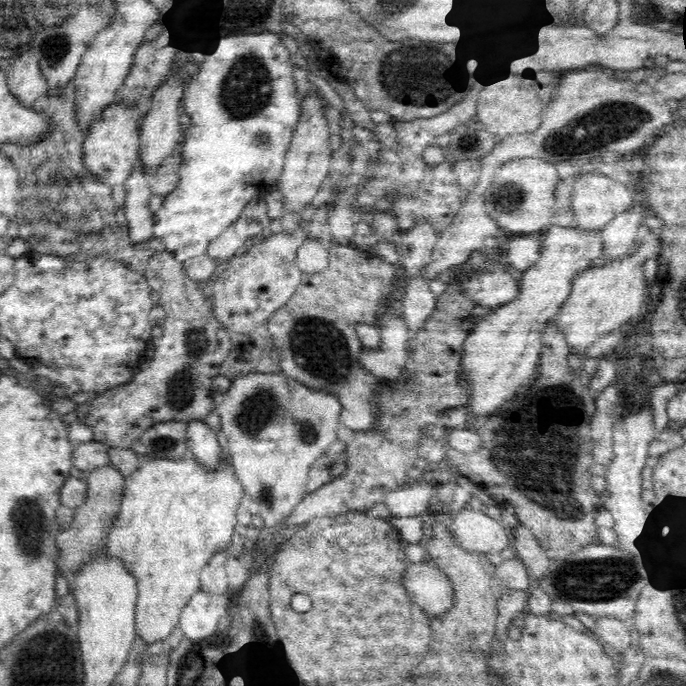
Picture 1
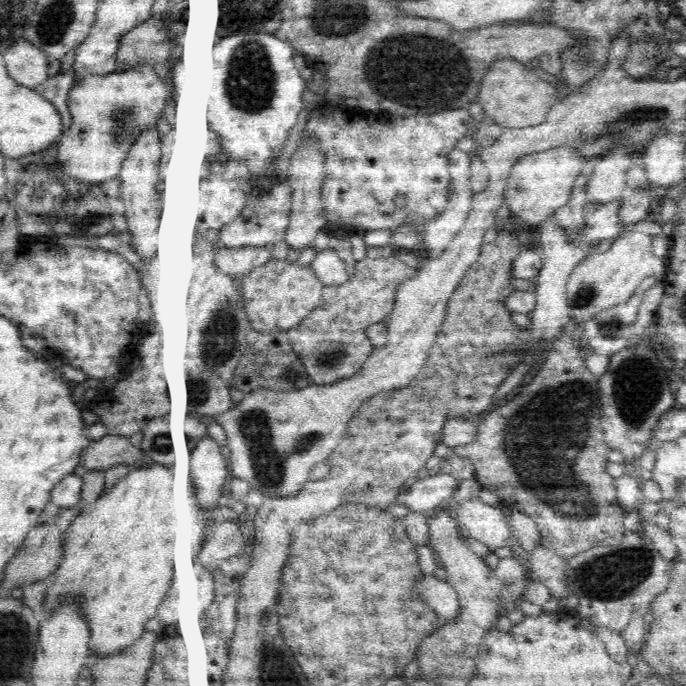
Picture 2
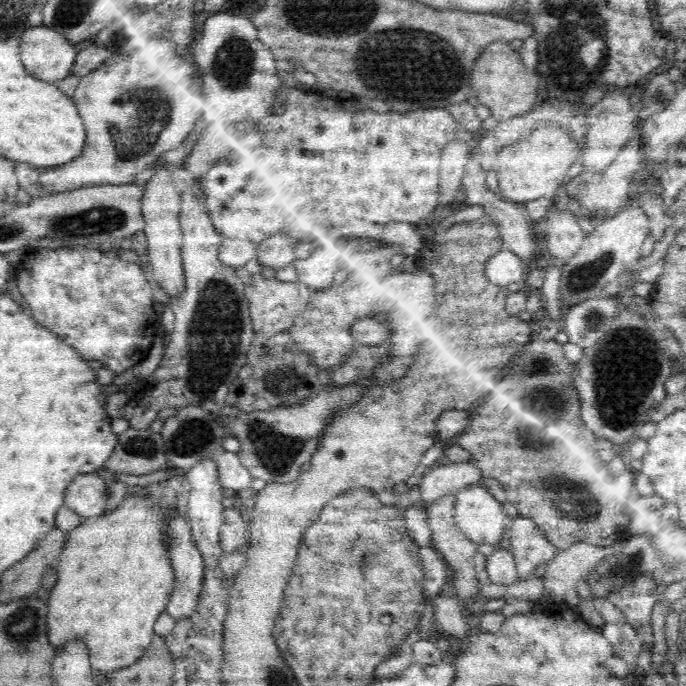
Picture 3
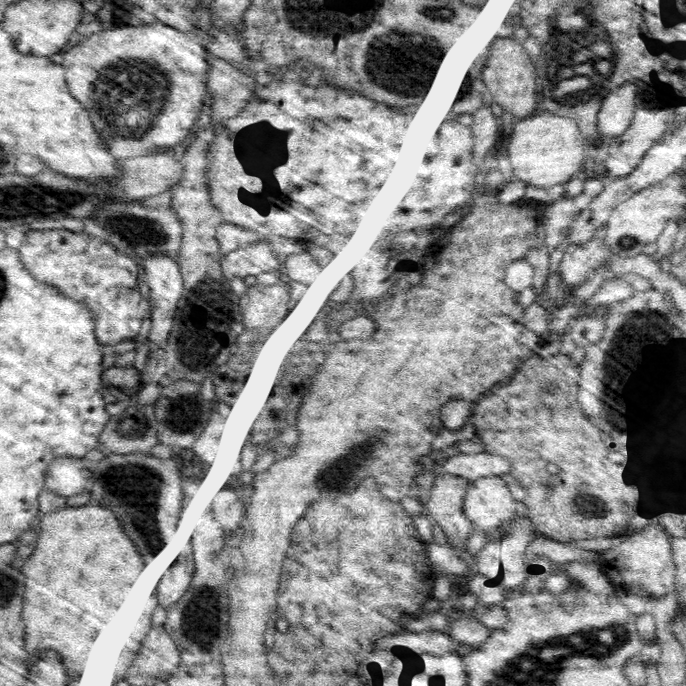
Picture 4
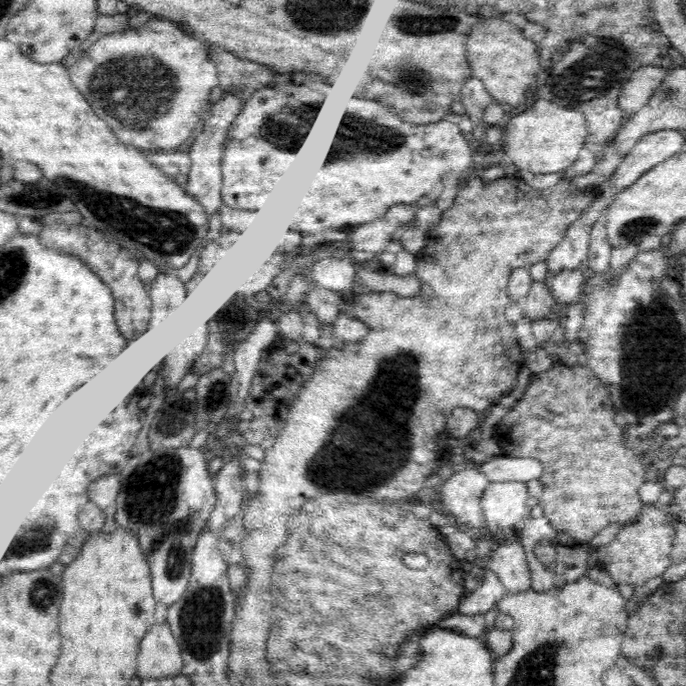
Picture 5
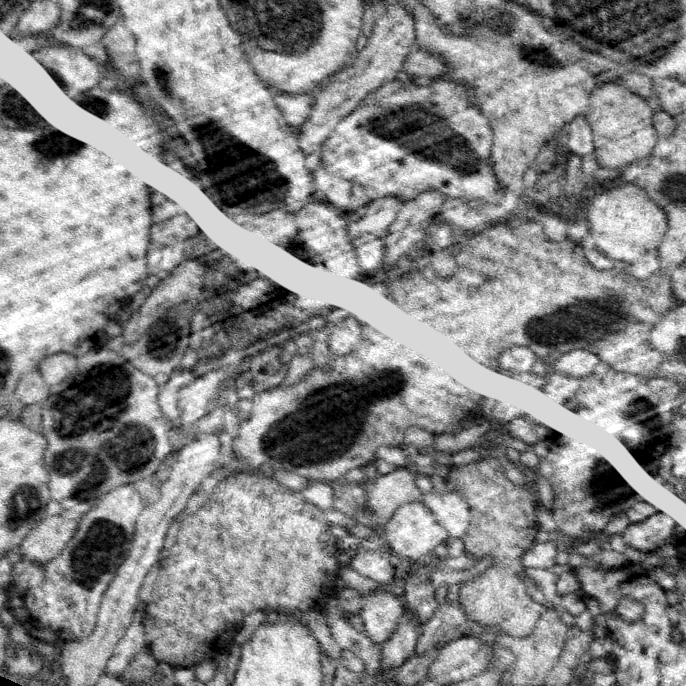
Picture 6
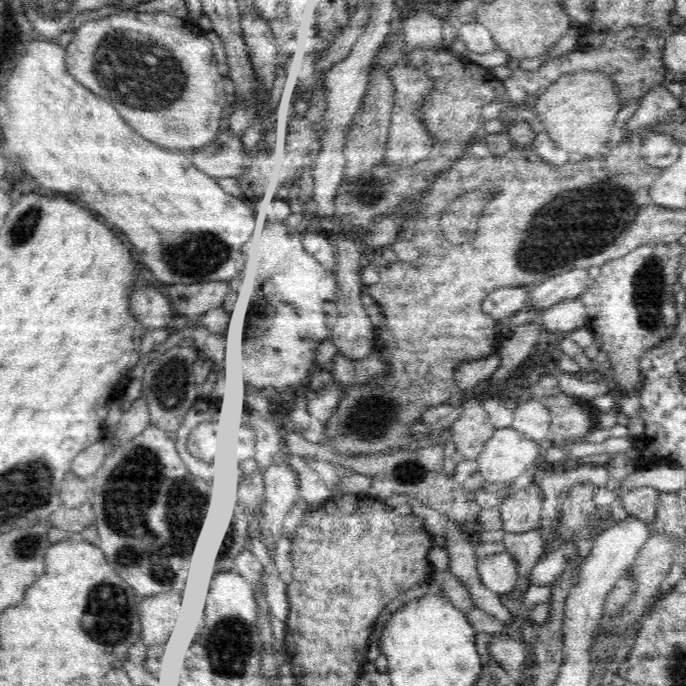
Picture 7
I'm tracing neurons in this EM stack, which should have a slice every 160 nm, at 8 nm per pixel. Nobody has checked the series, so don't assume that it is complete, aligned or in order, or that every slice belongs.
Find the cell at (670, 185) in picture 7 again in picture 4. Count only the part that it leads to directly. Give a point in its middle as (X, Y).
(639, 220)

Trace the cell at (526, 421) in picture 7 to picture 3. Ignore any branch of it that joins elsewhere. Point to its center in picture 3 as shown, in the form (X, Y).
(445, 478)

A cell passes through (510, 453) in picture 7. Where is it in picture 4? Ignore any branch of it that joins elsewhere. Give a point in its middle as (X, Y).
(489, 505)

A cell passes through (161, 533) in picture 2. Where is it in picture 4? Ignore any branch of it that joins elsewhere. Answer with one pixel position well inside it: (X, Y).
(81, 583)

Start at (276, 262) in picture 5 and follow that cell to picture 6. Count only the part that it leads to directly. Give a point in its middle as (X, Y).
(266, 231)

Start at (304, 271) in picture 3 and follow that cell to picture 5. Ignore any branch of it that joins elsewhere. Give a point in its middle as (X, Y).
(336, 274)

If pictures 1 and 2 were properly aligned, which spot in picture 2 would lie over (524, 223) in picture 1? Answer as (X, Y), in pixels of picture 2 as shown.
(531, 223)

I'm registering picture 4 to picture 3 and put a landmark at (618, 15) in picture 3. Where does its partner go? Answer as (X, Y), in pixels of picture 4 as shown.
(613, 19)

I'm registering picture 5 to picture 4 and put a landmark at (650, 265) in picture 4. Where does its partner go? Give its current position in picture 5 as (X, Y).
(640, 269)

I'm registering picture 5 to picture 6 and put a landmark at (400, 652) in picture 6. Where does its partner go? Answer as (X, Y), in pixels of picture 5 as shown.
(540, 591)

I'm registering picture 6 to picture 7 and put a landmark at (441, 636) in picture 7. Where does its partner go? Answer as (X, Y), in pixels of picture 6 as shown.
(308, 652)

